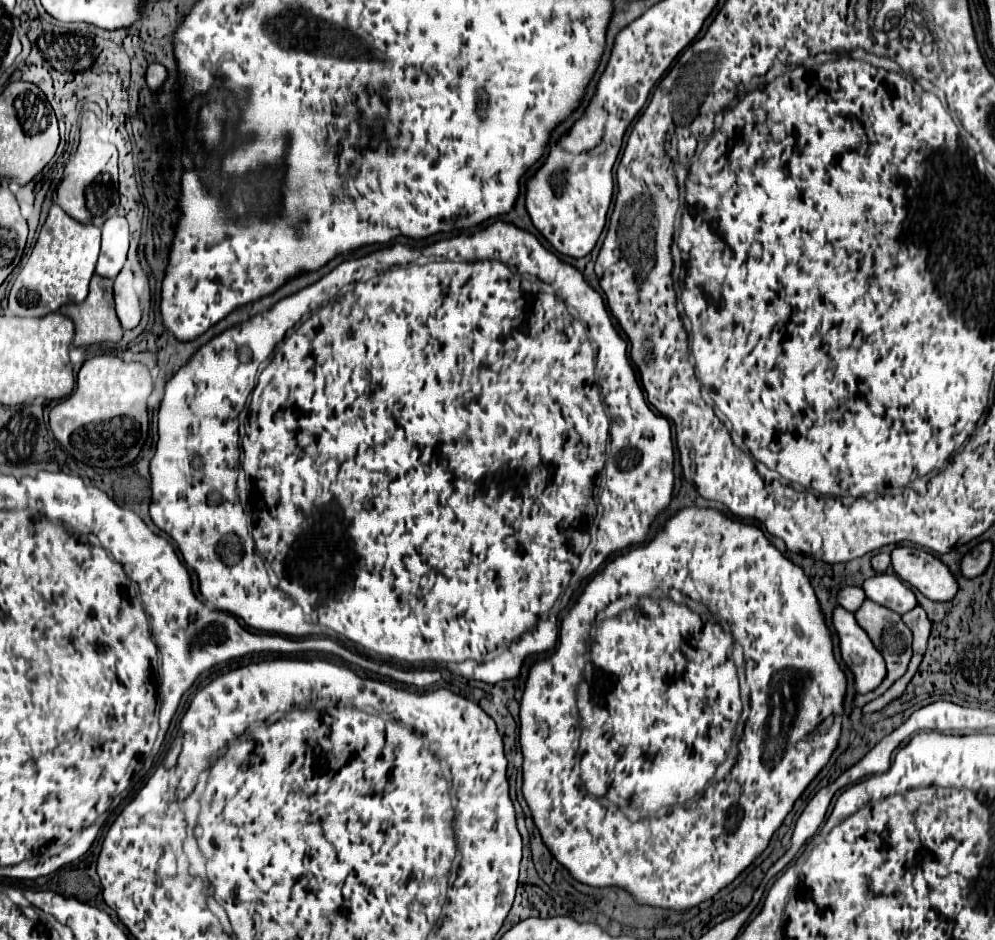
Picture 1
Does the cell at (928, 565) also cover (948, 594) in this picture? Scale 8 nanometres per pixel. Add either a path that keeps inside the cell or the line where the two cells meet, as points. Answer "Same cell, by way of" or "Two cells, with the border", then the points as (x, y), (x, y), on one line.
Same cell, by way of (941, 579)

